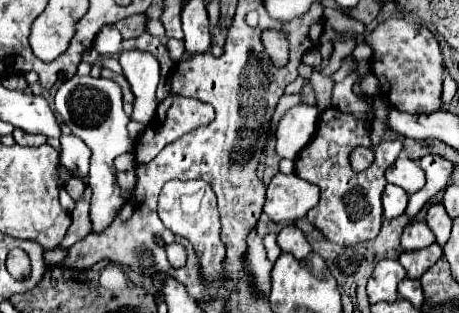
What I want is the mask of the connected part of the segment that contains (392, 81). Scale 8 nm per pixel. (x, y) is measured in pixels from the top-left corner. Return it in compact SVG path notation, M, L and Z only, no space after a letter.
M387 19L365 37L365 43L373 47L371 69L395 109L425 115L443 109L443 55L427 27L405 19Z

